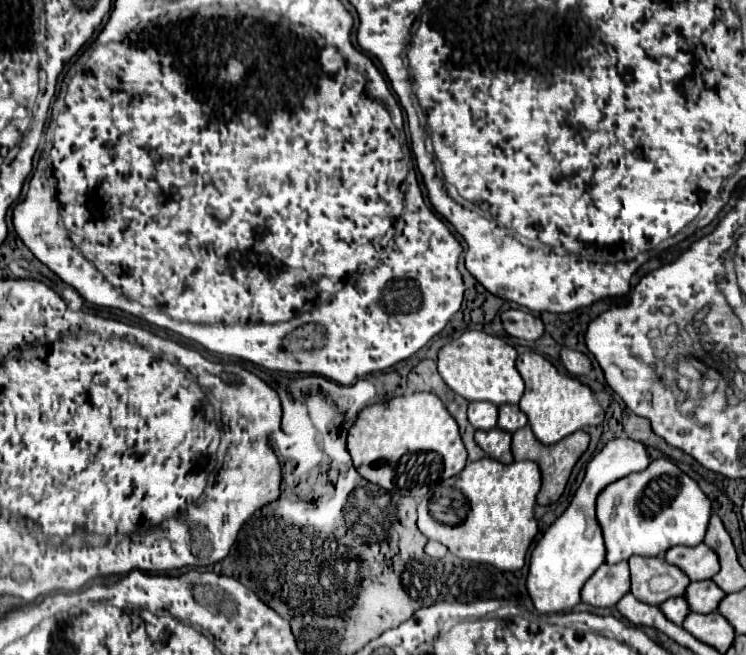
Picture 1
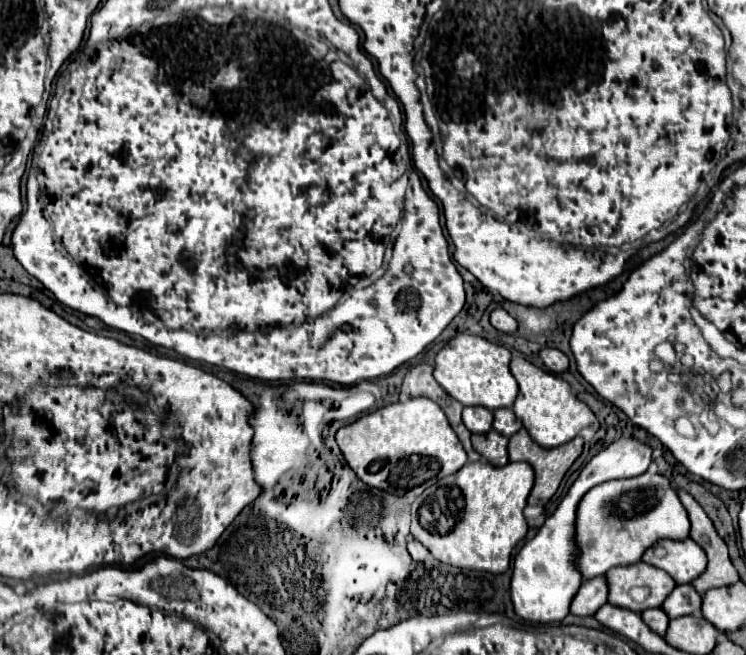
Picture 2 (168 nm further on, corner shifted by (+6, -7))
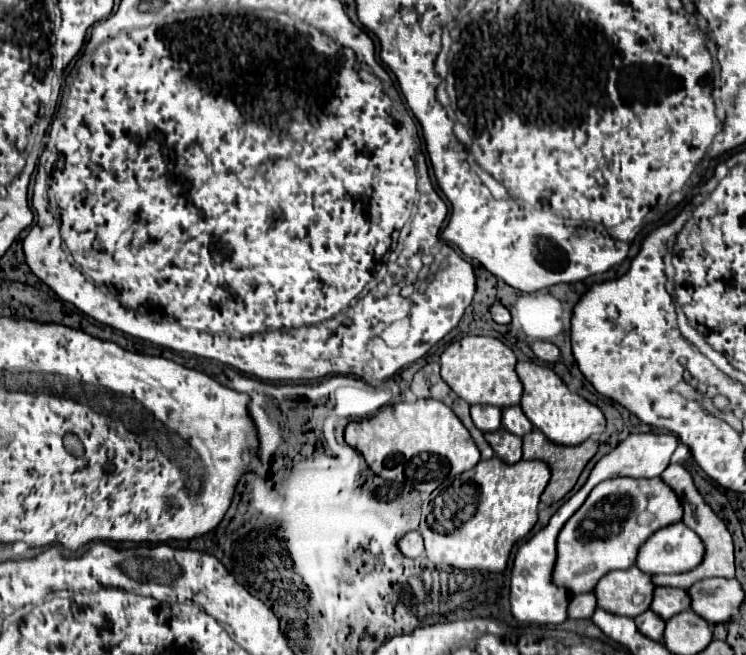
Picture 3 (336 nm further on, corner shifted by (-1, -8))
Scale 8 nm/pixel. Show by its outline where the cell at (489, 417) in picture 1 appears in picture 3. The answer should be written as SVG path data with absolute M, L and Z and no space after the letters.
M478 404L478 406L472 406L470 412L472 412L474 426L478 430L482 430L482 432L494 432L494 430L500 428L500 408Z

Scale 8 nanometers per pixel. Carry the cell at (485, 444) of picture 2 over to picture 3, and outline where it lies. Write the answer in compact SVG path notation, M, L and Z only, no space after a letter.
M504 428L496 432L486 432L484 434L486 442L492 446L494 454L502 458L506 464L516 464L522 458L522 438L506 432Z

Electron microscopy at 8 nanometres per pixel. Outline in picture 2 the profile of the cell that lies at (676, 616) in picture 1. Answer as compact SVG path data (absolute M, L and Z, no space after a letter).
M657 607L657 609L647 609L641 613L641 619L647 623L647 627L651 631L655 631L657 635L665 635L667 625L669 625L669 617Z

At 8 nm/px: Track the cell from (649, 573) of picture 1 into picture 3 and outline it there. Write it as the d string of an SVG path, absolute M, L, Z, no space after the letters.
M638 566L628 570L614 570L606 574L594 588L598 606L606 612L636 618L646 612L654 600L656 584L652 576Z

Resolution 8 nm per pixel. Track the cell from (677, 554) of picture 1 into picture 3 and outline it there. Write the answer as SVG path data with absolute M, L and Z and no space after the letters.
M678 522L658 530L642 544L636 566L646 574L682 574L704 560L704 544L686 524Z

